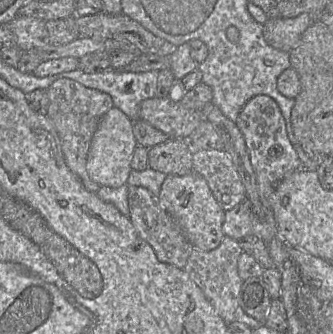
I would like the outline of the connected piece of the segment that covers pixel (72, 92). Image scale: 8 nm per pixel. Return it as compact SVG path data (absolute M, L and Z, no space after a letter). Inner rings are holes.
M59 78L47 89L49 106L47 118L53 124L59 136L65 162L69 169L80 179L83 186L90 192L97 192L101 187L91 180L86 170L87 155L92 136L102 116L113 105L109 94L94 88L88 88L69 78Z

